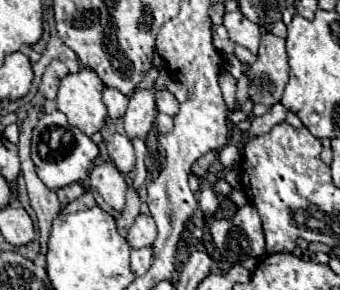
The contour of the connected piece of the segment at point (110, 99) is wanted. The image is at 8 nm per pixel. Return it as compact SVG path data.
M105 88L103 90L103 104L107 106L111 118L121 118L127 110L129 98L125 94L121 94L119 90L115 90L115 88Z

